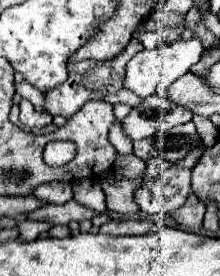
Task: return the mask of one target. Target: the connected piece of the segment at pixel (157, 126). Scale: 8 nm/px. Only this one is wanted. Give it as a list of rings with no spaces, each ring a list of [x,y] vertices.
[[[153,94],[139,106],[131,108],[131,112],[121,120],[121,128],[131,140],[139,140],[185,124],[191,116],[191,110],[175,106],[173,102],[159,98],[159,94]]]

